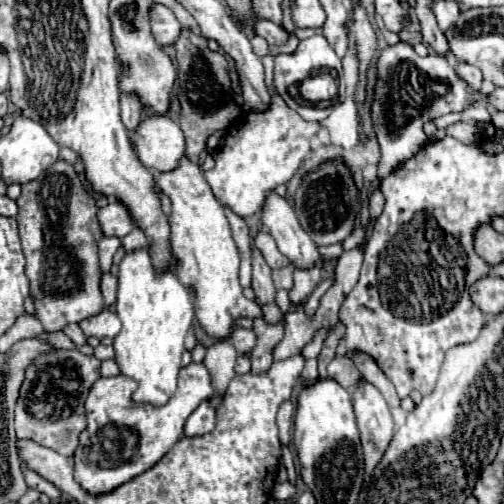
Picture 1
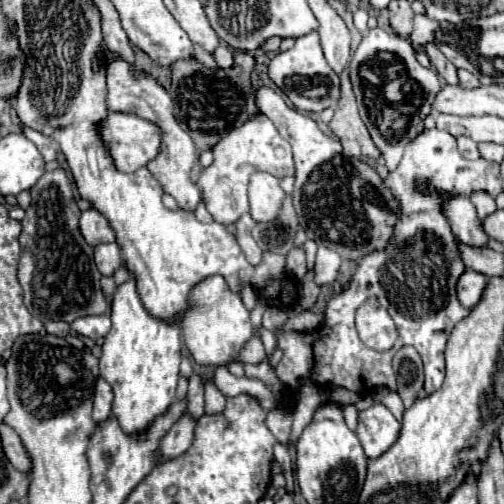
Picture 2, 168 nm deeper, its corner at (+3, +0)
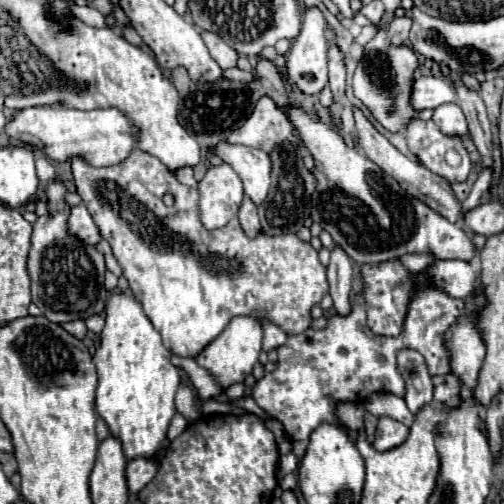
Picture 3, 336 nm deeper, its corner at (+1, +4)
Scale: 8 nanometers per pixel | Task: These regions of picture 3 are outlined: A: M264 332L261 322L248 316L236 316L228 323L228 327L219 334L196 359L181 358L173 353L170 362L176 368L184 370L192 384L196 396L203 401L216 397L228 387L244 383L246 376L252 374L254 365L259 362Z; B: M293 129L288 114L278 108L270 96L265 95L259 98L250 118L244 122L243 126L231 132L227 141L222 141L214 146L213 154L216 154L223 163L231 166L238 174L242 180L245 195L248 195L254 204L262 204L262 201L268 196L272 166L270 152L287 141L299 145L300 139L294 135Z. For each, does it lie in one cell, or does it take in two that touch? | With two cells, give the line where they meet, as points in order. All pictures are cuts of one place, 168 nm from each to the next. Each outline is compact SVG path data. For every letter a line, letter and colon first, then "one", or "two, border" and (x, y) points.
A: two, border (196, 359), (195, 361), (212, 376), (223, 390)
B: two, border (226, 141), (257, 147), (269, 154)

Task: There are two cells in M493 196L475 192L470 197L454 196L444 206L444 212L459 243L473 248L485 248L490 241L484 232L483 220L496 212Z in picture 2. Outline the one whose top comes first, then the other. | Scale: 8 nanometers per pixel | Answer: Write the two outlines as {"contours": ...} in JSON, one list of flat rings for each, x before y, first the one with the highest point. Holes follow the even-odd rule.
{"contours":[[[475,192,469,197,469,200,476,207,478,216,482,219,482,221,485,217,491,216,494,212,496,212,497,205,495,200,493,196,490,196,487,192]],[[454,196,444,206,444,212,459,243,473,248,485,248,490,241,484,232,482,219,469,197]]]}

